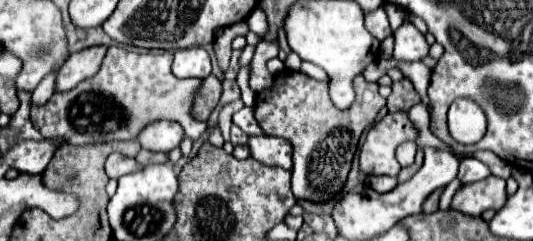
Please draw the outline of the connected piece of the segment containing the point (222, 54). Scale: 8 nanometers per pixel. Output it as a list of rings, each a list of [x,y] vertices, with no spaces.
[[[242,21],[242,23],[236,23],[236,25],[230,25],[224,29],[224,33],[220,37],[216,37],[214,41],[214,51],[216,51],[216,57],[218,57],[218,63],[220,63],[220,69],[226,71],[228,67],[228,61],[230,61],[230,53],[232,53],[232,39],[236,35],[246,35],[248,33],[248,25]]]

